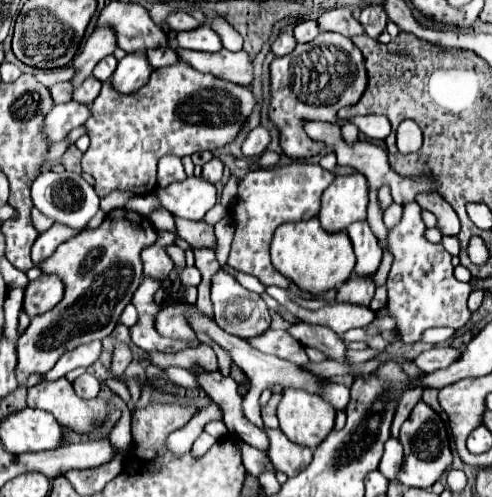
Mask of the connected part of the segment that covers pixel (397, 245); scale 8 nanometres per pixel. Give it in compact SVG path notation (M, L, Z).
M415 201L403 205L401 221L387 231L387 249L393 255L393 265L387 277L387 311L397 321L395 331L403 343L421 341L423 331L431 327L461 329L471 317L471 311L467 309L471 285L453 277L451 255L443 245L429 243L423 233L425 225L421 221L421 207Z

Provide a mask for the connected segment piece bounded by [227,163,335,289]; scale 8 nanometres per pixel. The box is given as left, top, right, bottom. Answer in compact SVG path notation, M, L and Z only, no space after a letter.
M291 163L275 169L249 171L239 185L239 201L233 207L235 237L227 263L243 273L257 277L263 285L277 285L281 289L287 289L291 281L275 271L269 259L269 245L273 233L283 223L317 217L321 207L321 195L333 183L333 179L333 173L313 163Z

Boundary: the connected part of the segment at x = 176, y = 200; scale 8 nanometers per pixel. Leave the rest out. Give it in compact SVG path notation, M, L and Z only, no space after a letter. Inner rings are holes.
M187 177L185 181L171 183L163 189L159 187L157 195L167 211L177 217L195 221L203 219L205 213L217 203L215 185L199 177Z

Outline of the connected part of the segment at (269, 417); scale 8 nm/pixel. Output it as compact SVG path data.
M273 393L273 397L269 399L269 403L261 408L261 416L265 427L273 427L277 429L277 403L281 399L281 393Z

